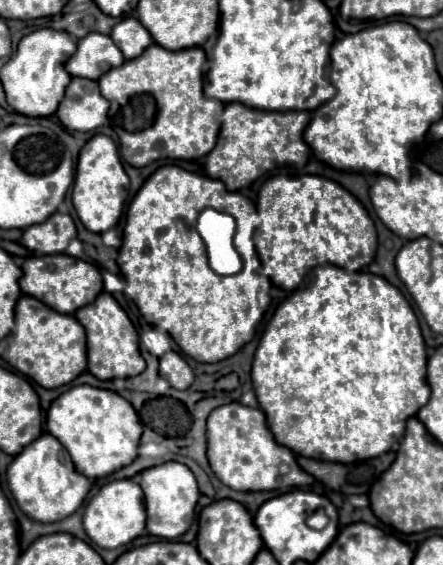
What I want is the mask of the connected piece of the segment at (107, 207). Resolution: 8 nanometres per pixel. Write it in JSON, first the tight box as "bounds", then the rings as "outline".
{"bounds":[73,134,129,234],"outline":[[[103,134],[93,136],[81,148],[79,162],[77,162],[77,176],[73,184],[73,206],[79,214],[79,220],[85,224],[85,228],[97,234],[113,228],[121,218],[127,188],[129,188],[129,178],[119,160],[115,142]]]}

